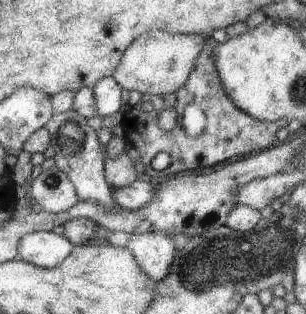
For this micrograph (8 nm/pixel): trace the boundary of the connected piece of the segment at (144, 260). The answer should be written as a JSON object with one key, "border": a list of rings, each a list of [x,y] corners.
{"border":[[[98,225],[93,238],[100,238],[108,242],[108,245],[128,248],[133,252],[140,270],[156,283],[168,276],[170,266],[176,258],[173,236],[166,233],[125,233]]]}

